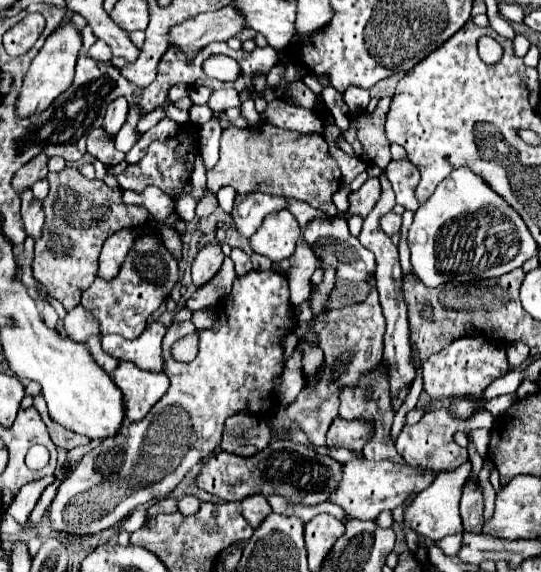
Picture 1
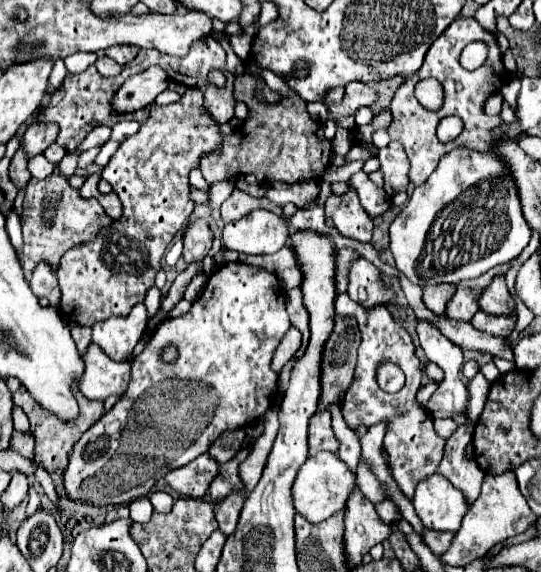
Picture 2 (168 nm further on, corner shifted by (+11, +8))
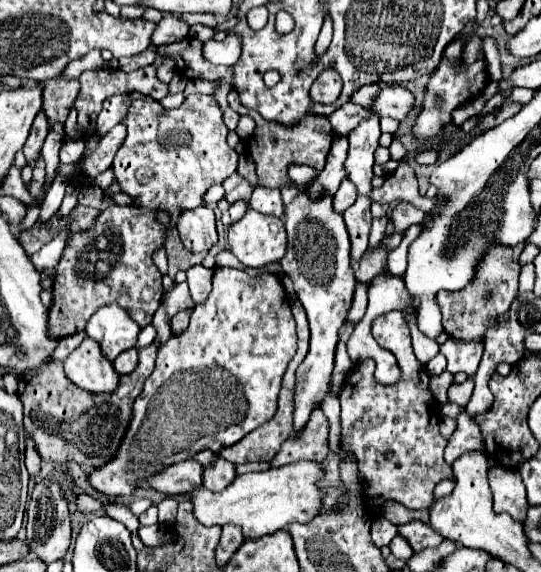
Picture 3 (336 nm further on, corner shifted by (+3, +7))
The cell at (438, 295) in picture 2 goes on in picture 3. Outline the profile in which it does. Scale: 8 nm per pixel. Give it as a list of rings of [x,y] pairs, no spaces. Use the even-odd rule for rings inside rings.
[[[494,243],[492,247],[486,249],[482,259],[478,261],[474,279],[464,289],[436,293],[436,303],[442,309],[442,325],[450,337],[460,341],[484,341],[484,333],[494,323],[494,317],[506,313],[510,303],[518,295],[518,275],[520,275],[518,257],[522,249],[524,243],[516,247]]]

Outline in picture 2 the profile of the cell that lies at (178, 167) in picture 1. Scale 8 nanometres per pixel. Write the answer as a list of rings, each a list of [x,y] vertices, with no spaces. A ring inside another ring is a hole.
[[[188,88],[180,102],[170,106],[150,104],[150,118],[140,124],[136,136],[124,140],[118,152],[112,156],[108,166],[102,170],[102,178],[112,184],[113,190],[120,196],[124,214],[120,220],[112,222],[108,228],[102,228],[94,242],[82,244],[80,248],[70,248],[58,268],[58,282],[62,290],[62,304],[60,312],[64,320],[76,322],[82,326],[94,326],[96,322],[108,320],[112,316],[128,316],[134,304],[142,302],[146,290],[154,286],[154,278],[162,268],[162,258],[172,242],[174,234],[182,228],[184,220],[192,212],[192,200],[188,198],[188,174],[192,168],[198,166],[200,156],[212,152],[220,146],[220,132],[216,122],[208,116],[202,90]]]

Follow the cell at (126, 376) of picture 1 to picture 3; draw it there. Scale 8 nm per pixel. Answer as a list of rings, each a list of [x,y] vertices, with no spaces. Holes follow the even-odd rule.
[[[90,337],[64,359],[64,373],[76,387],[90,393],[110,393],[120,377]]]

